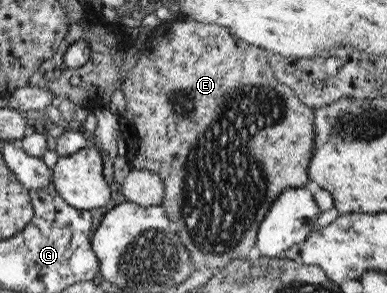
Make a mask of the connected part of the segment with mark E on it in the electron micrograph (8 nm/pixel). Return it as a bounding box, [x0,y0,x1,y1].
[119,19,313,269]

